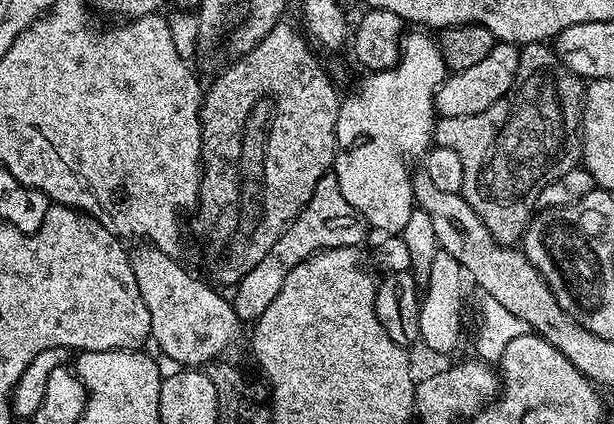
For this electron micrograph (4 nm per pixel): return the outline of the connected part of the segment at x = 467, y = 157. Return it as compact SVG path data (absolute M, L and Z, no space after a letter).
M546 42L525 43L519 52L515 84L505 97L481 113L436 122L434 146L453 149L461 157L461 169L465 169L462 197L497 242L518 244L545 185L580 166L584 92L584 80L568 71Z

